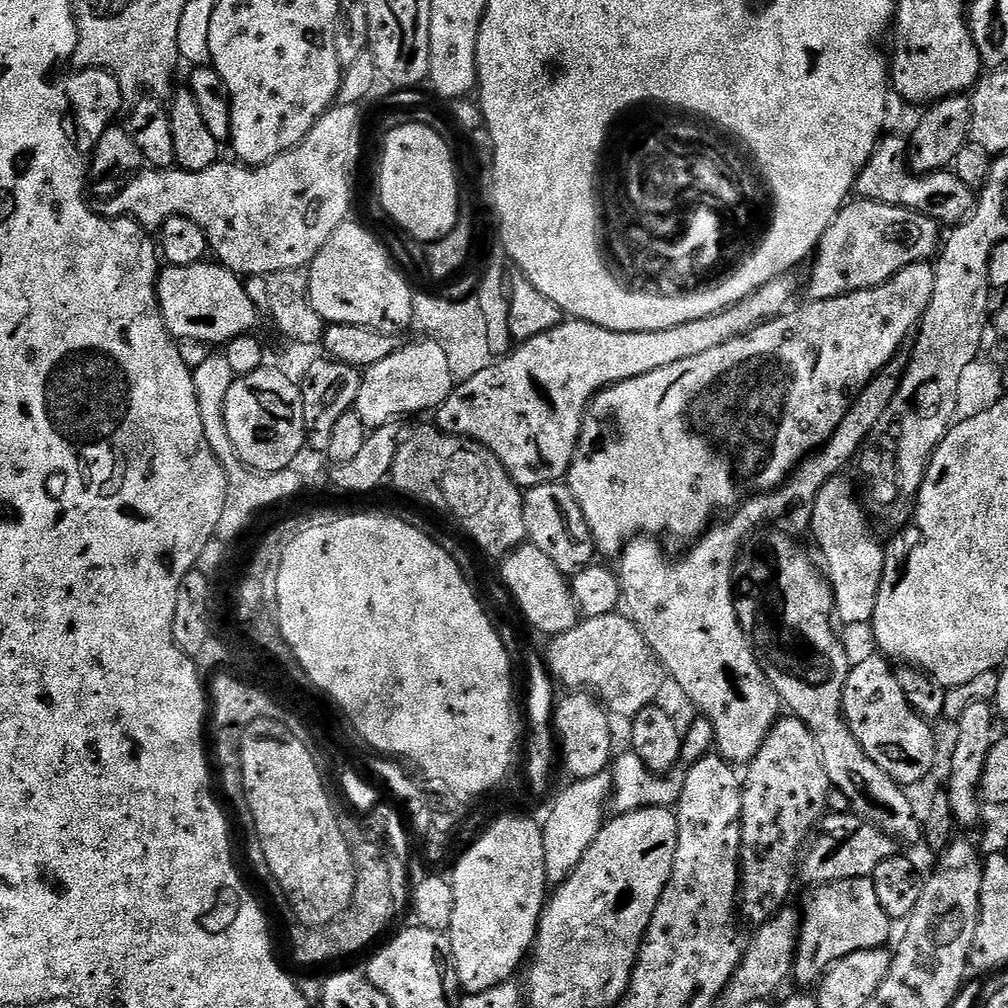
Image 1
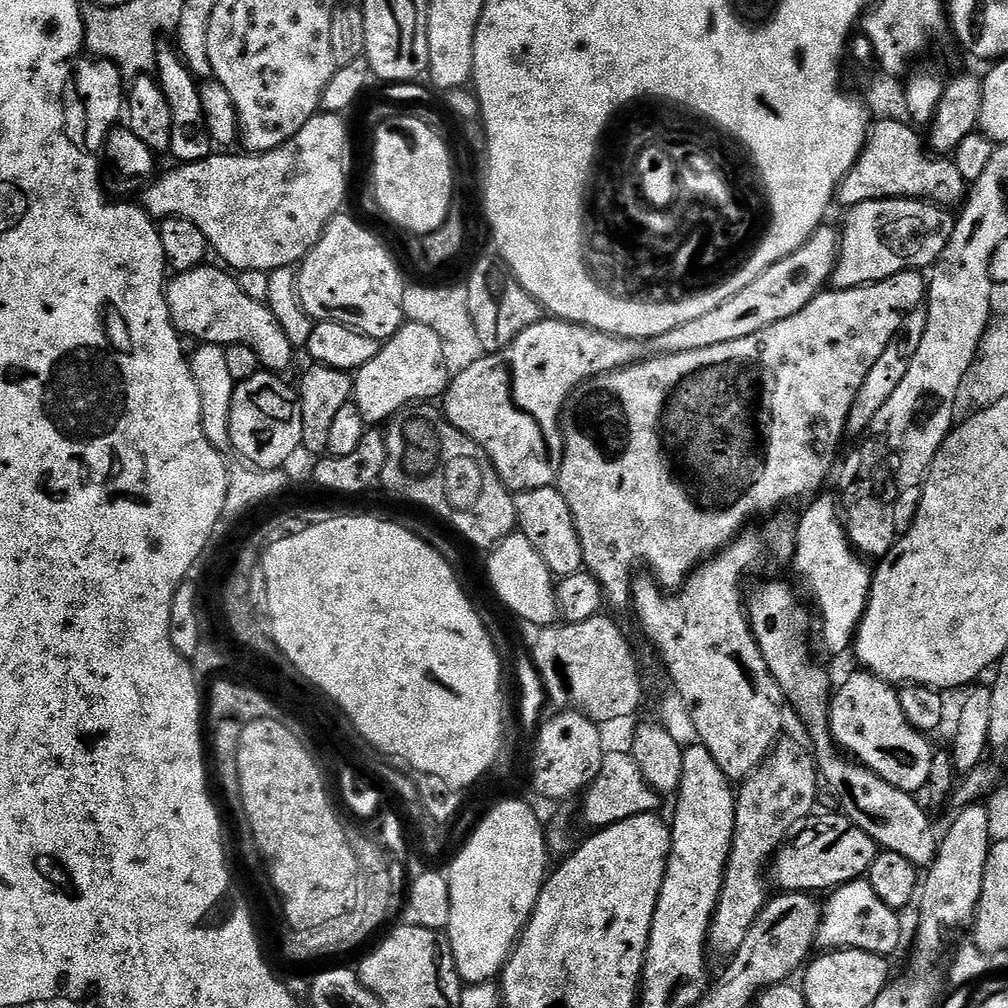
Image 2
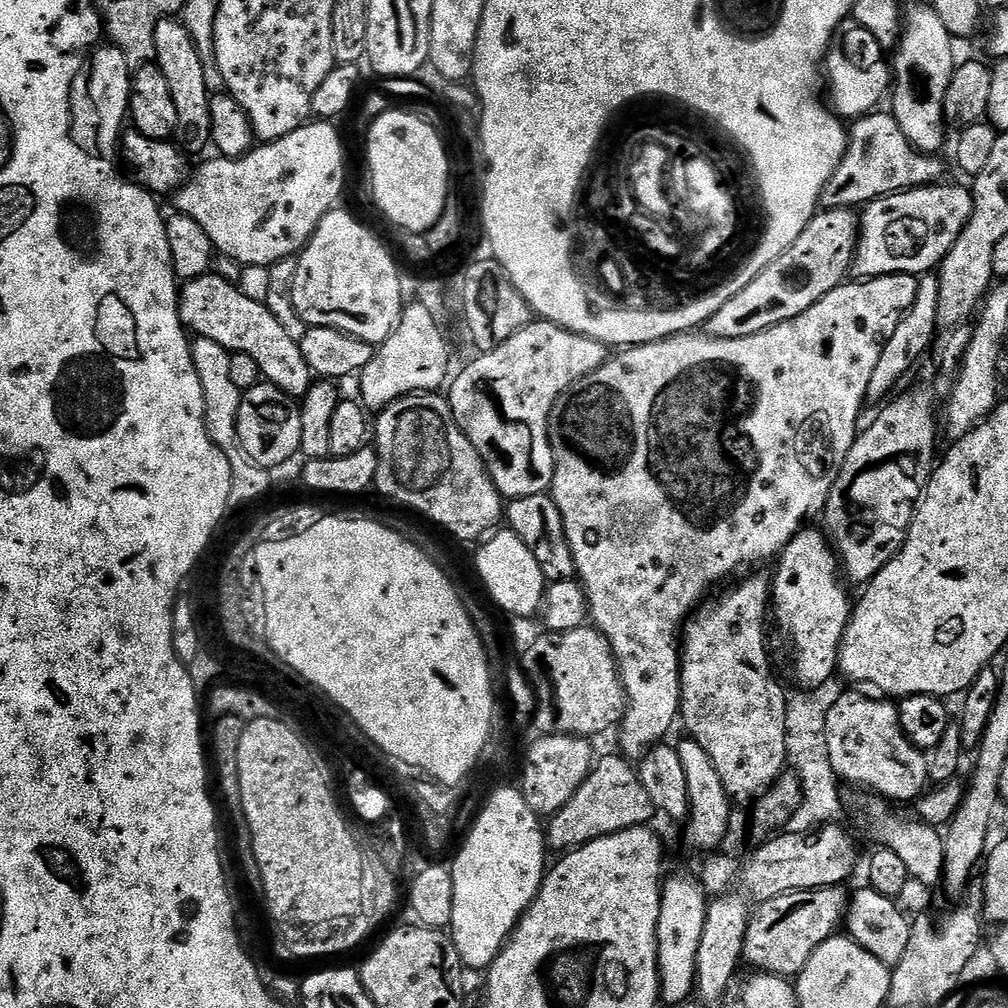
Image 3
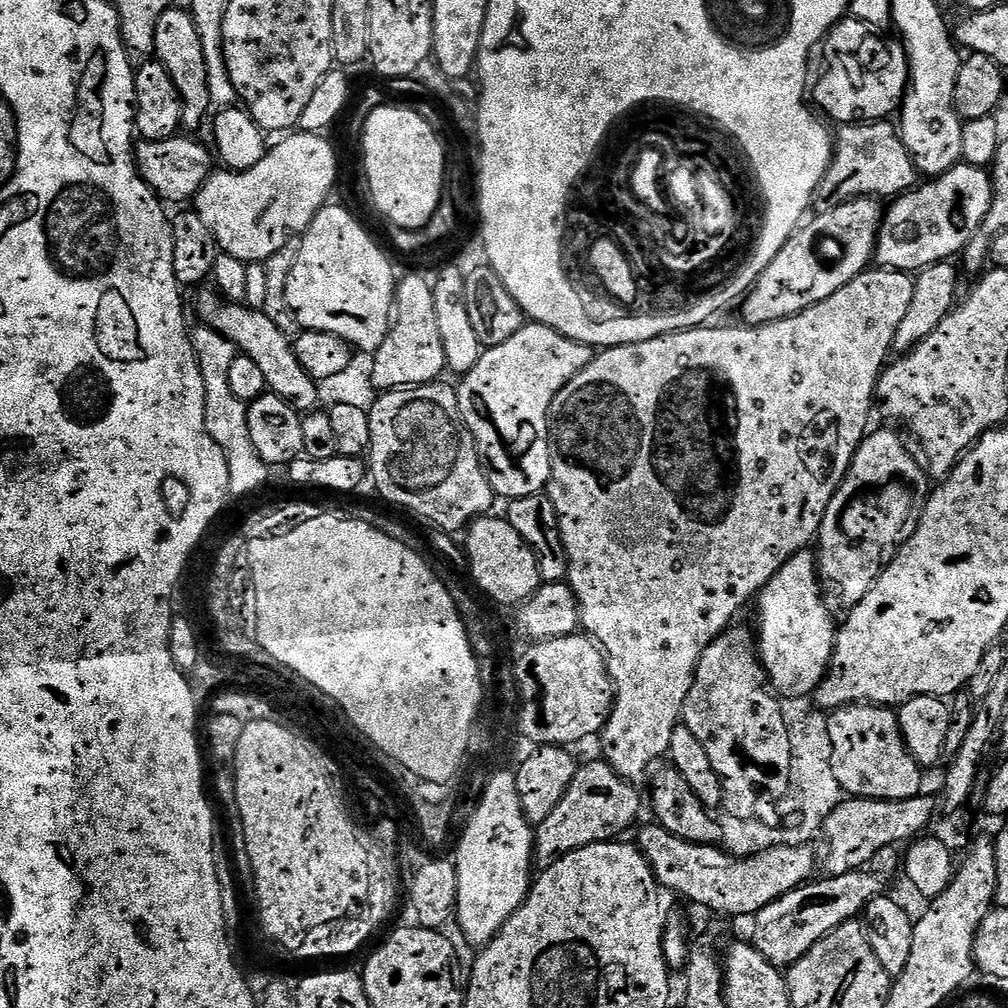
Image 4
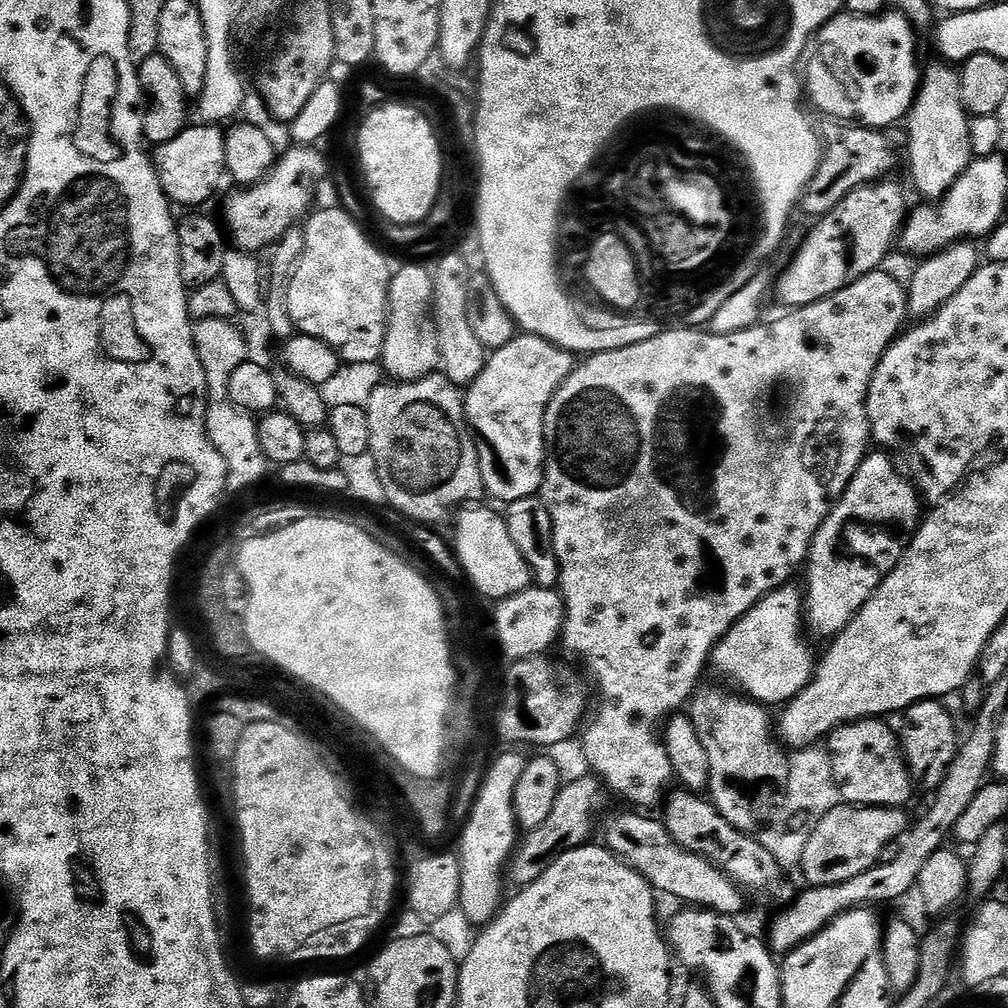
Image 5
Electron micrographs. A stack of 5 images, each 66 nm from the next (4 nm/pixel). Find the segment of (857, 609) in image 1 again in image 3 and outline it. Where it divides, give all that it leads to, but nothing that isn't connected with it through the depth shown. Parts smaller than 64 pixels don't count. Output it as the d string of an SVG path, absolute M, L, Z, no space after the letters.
M816 526L801 528L780 553L774 564L776 576L771 577L770 593L774 620L776 616L781 634L792 647L792 672L804 690L815 689L837 675L840 643L844 640L854 607L853 601L848 601L842 568L829 537L819 527L812 527Z

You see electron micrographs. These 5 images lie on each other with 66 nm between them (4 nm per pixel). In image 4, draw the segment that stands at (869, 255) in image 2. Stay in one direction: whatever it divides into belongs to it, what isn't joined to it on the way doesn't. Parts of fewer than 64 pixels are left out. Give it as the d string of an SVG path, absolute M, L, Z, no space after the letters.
M961 162L924 183L895 197L889 208L887 205L874 257L881 269L915 274L931 264L959 257L979 232L992 205L991 175L972 164Z

